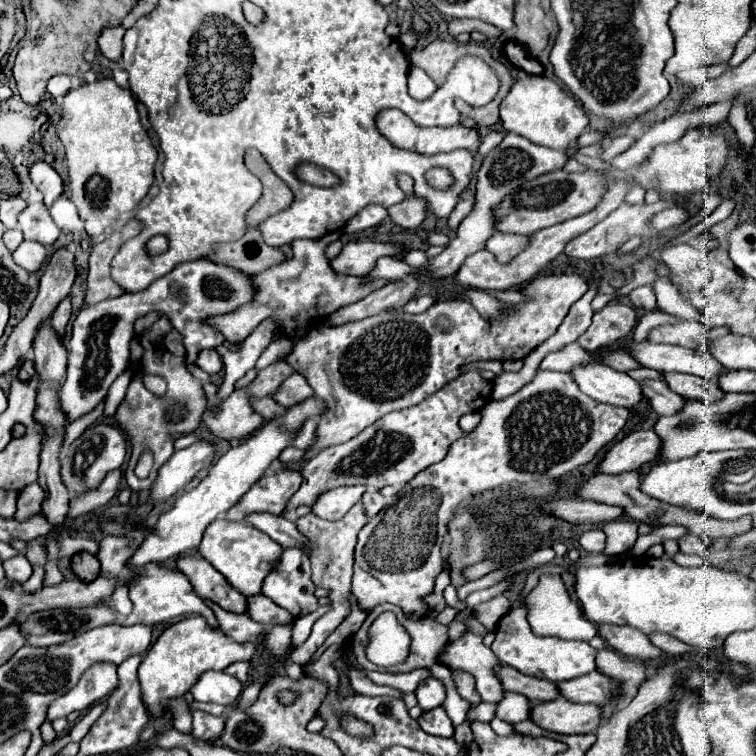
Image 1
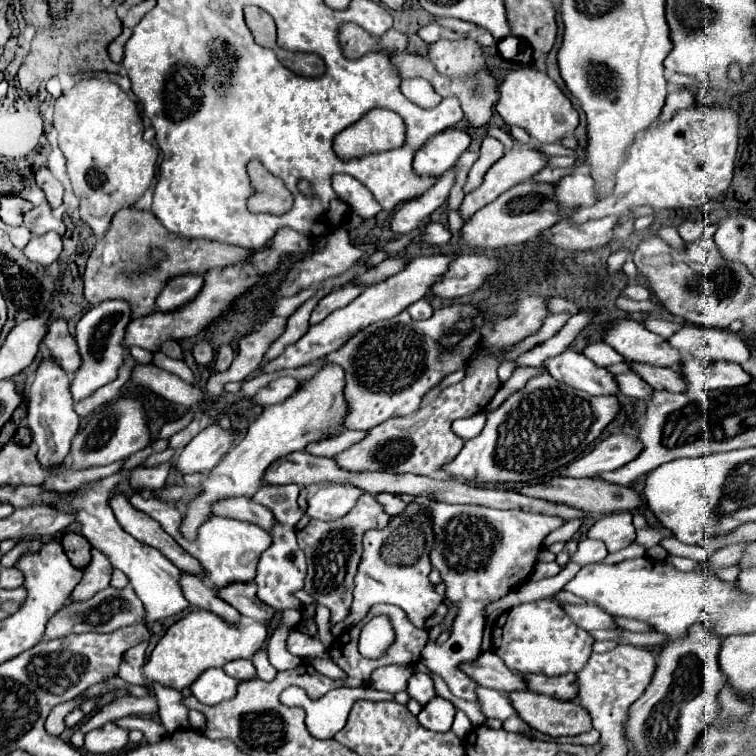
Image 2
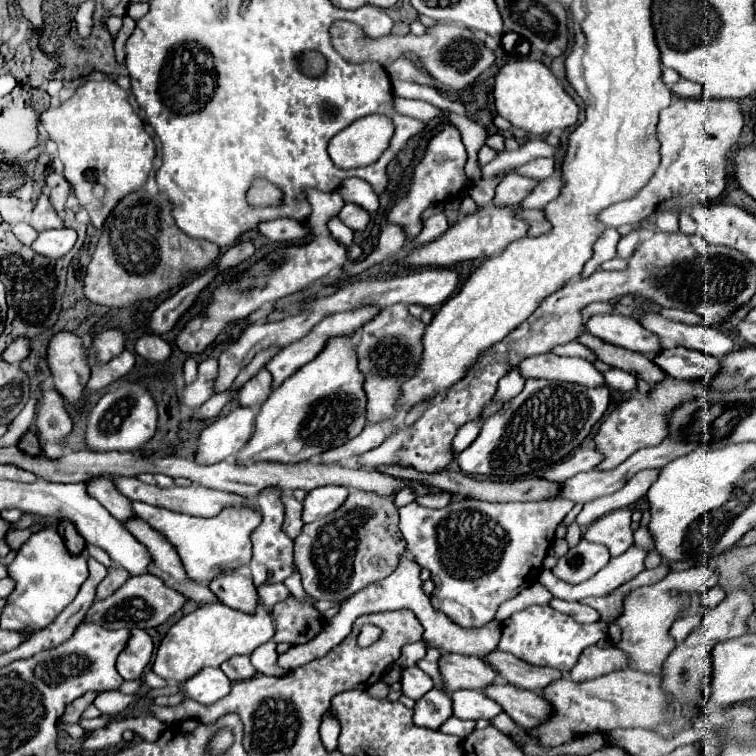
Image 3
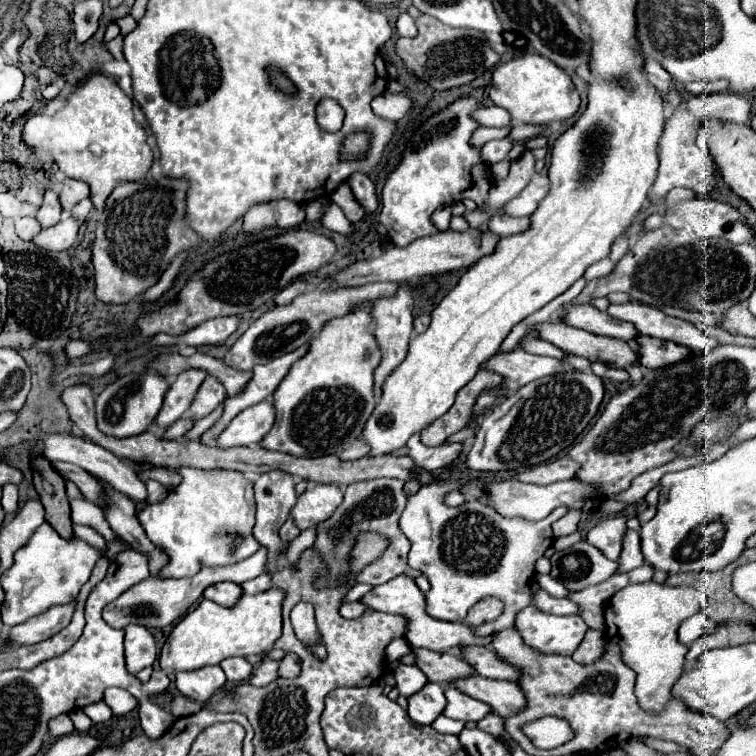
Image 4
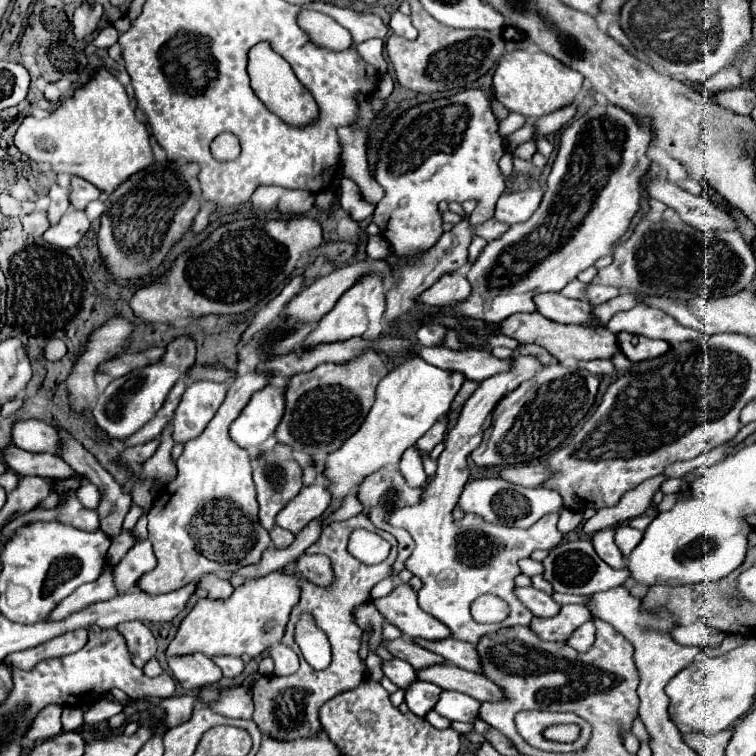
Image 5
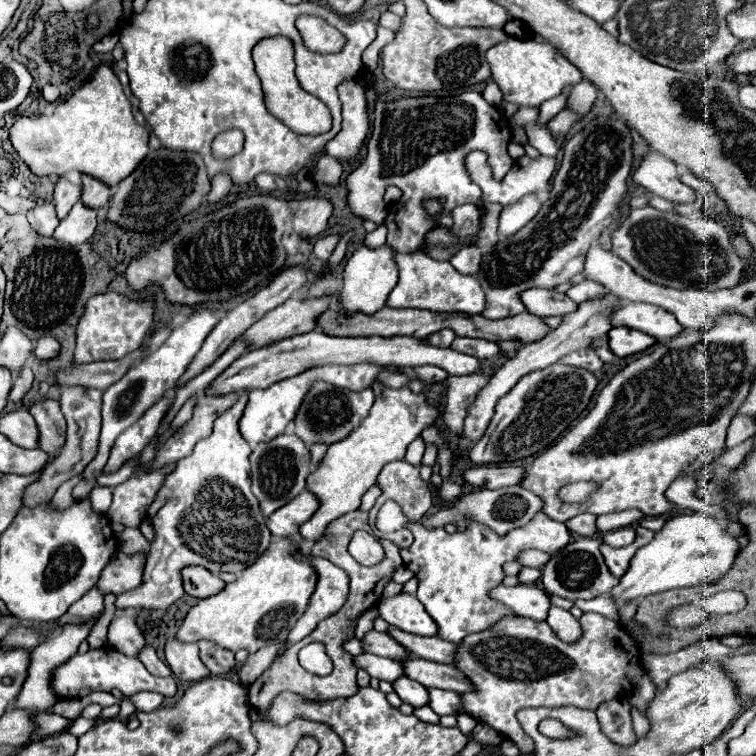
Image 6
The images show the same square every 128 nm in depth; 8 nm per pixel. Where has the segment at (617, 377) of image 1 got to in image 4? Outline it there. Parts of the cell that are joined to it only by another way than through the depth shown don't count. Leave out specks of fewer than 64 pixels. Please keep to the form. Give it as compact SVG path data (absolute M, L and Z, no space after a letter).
M512 350L510 354L498 352L492 358L488 358L482 364L482 368L504 376L506 380L516 382L518 386L524 386L524 384L528 384L536 378L542 378L542 376L552 376L552 374L566 370L564 364L556 358L534 356L524 350Z

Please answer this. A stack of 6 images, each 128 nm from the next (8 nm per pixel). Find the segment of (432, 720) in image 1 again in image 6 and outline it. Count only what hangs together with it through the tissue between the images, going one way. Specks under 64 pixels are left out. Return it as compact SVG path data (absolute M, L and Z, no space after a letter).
M400 676L392 686L394 686L396 694L402 698L402 702L406 702L414 708L428 704L428 690L422 684L410 680L408 676Z

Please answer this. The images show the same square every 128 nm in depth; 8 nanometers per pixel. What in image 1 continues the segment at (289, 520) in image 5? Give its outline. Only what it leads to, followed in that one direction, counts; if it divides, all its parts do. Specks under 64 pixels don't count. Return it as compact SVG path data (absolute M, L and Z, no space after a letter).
M360 486L332 488L320 494L320 500L316 500L316 504L312 506L312 512L324 520L340 520L356 502L360 502L364 490L366 488Z

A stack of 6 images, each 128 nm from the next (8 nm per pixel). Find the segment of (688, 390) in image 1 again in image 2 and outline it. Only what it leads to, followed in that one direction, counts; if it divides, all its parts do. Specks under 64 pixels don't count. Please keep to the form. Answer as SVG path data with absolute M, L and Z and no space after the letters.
M628 362L632 372L638 374L644 382L648 382L654 390L668 390L668 392L684 392L686 382L682 380L680 372L672 368L660 368L652 364L632 364Z

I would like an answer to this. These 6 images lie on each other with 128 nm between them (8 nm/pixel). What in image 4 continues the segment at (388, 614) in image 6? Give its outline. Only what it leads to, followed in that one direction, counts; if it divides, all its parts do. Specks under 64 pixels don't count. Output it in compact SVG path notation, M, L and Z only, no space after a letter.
M396 576L394 580L374 586L364 598L362 602L370 608L370 610L378 610L378 612L386 612L386 614L400 614L408 620L408 632L404 634L406 640L410 642L410 646L414 648L428 648L428 650L436 650L436 652L452 652L460 646L472 646L472 644L488 644L488 638L476 638L470 632L470 624L462 624L462 622L442 622L436 620L432 616L426 614L424 610L424 594L420 592L420 588L414 584L412 578L408 576Z

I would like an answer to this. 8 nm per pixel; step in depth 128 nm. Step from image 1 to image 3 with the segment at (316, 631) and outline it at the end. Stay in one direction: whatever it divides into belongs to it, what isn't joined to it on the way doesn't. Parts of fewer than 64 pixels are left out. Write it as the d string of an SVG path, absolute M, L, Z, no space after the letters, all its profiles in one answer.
M350 490L344 504L314 524L304 524L294 540L294 562L302 574L304 590L314 600L346 600L358 590L390 576L406 550L398 530L398 506L392 496Z

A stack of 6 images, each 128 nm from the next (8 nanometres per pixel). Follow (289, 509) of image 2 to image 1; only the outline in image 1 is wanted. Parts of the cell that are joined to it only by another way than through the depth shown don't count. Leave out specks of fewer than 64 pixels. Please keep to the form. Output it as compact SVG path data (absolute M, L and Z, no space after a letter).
M276 472L272 476L262 476L244 498L232 506L226 514L228 520L242 520L250 512L270 512L276 516L286 514L288 500L300 488L302 476L298 472Z

